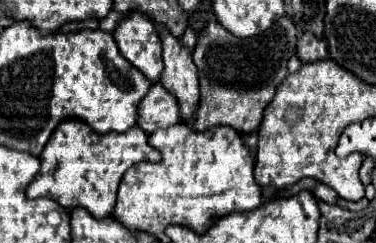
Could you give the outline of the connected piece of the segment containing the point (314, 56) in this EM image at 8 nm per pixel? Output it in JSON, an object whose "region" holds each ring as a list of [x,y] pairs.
{"region":[[[304,32],[302,38],[298,38],[298,56],[302,62],[316,62],[328,58],[326,38],[316,38],[310,36],[310,32]]]}

